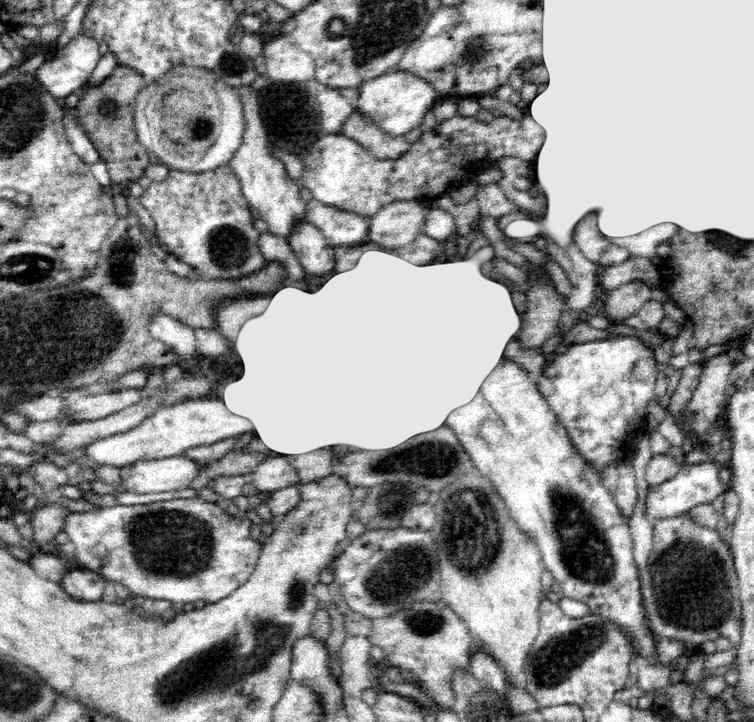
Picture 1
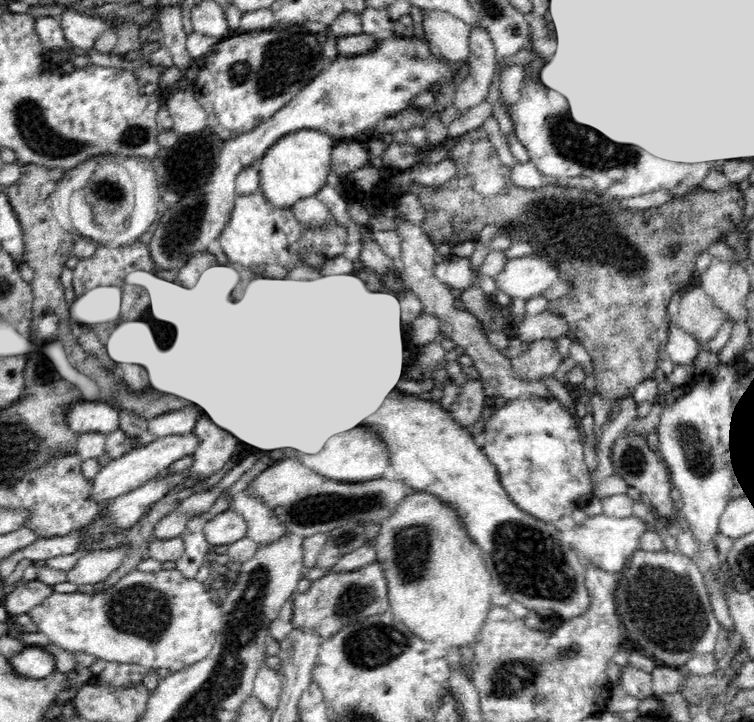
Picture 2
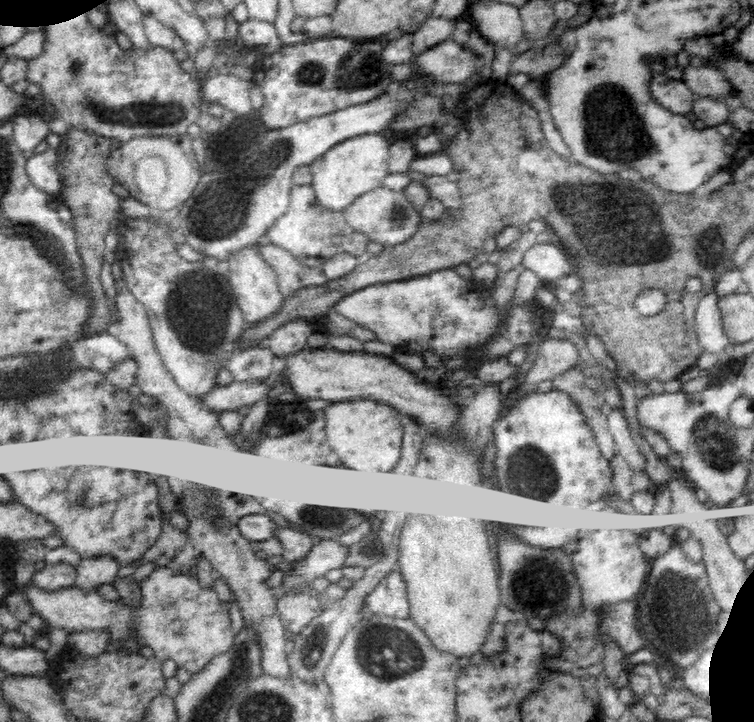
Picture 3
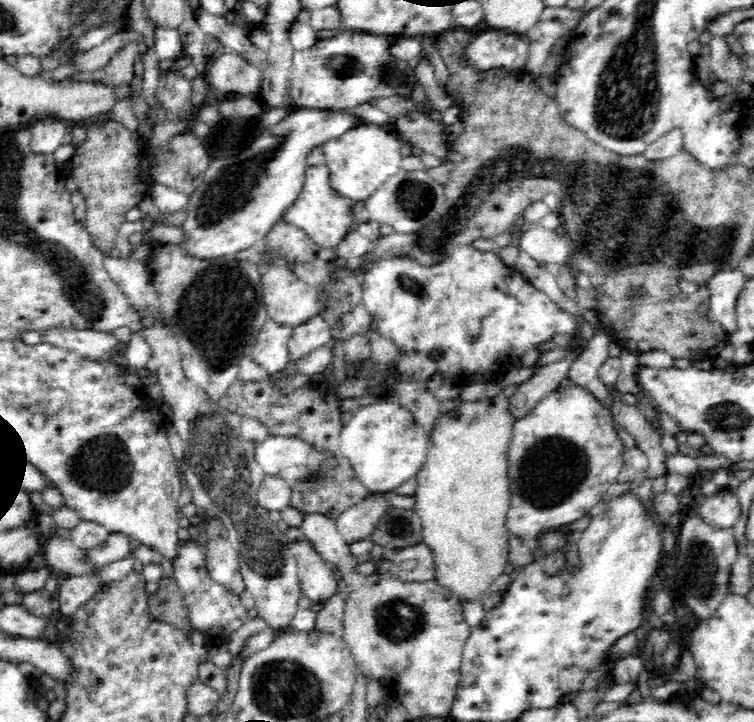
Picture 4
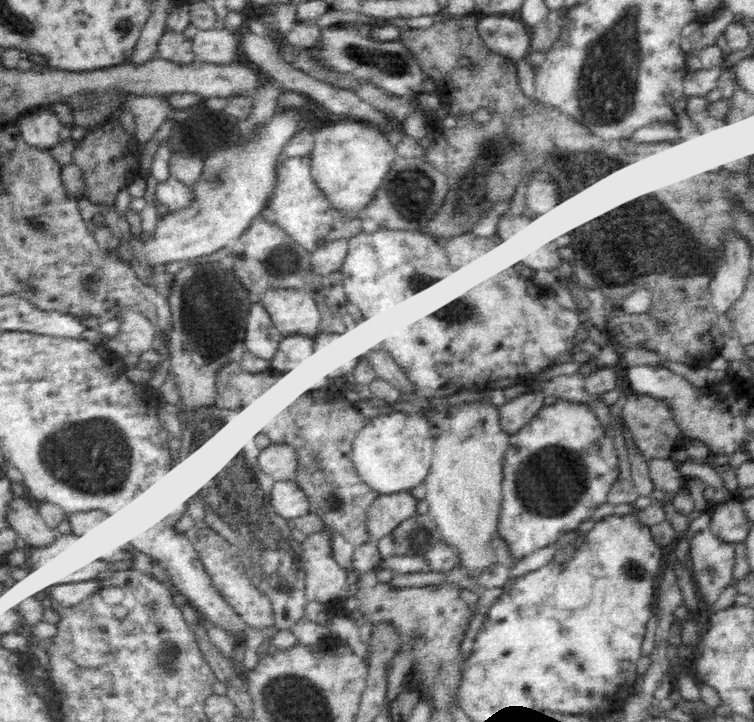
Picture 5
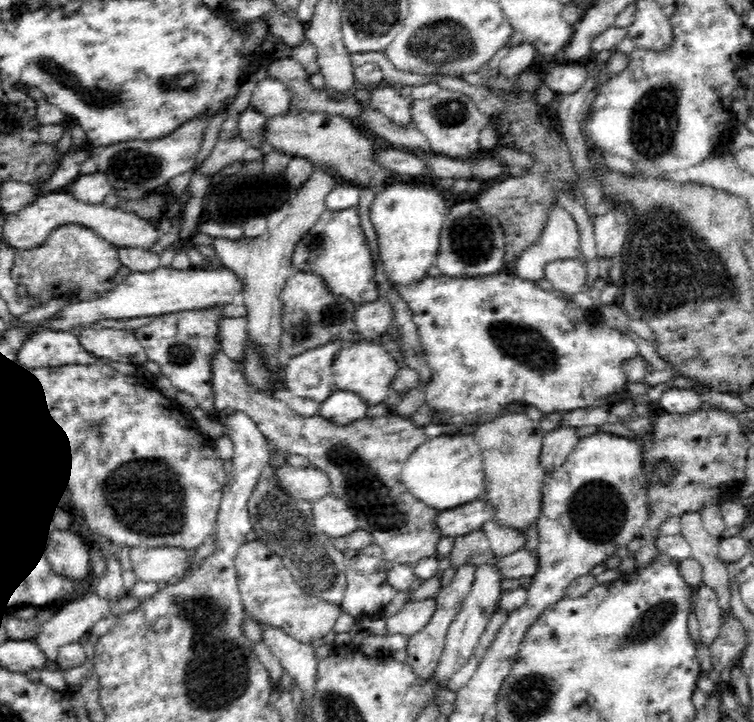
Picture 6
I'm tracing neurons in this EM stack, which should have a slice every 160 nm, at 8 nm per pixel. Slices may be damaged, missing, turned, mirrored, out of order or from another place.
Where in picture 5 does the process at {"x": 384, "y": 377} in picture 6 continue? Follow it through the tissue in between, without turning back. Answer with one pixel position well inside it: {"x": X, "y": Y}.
{"x": 294, "y": 312}

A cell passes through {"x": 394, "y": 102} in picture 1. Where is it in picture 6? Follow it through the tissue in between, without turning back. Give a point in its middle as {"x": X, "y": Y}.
{"x": 408, "y": 216}

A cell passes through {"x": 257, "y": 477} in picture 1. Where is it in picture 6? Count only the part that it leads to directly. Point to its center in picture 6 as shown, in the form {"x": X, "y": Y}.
{"x": 336, "y": 519}

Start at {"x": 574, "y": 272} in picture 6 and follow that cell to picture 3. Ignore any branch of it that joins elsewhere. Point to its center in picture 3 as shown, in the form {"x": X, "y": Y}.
{"x": 550, "y": 260}

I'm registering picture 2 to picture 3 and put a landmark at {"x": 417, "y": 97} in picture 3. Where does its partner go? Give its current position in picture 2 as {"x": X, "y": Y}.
{"x": 358, "y": 98}

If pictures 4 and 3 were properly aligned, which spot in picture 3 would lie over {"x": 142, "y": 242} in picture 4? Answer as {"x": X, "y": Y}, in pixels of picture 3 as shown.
{"x": 127, "y": 245}

